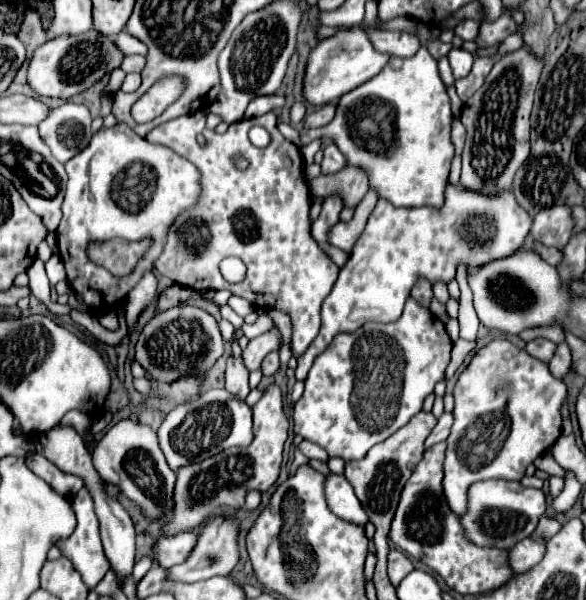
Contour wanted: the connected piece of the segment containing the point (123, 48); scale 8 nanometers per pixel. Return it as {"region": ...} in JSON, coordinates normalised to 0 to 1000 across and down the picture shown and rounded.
{"region":[[[213,52],[203,55],[200,62],[193,62],[193,72],[196,72],[196,78],[200,78],[206,88],[213,88],[213,92],[224,92],[224,88],[247,92],[247,85],[251,85],[237,65],[224,62],[224,58],[213,55]]]}

